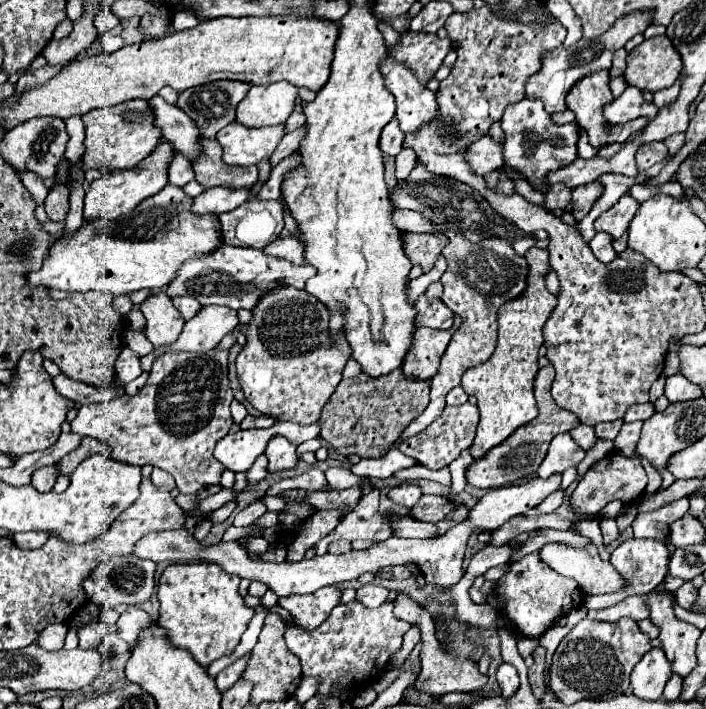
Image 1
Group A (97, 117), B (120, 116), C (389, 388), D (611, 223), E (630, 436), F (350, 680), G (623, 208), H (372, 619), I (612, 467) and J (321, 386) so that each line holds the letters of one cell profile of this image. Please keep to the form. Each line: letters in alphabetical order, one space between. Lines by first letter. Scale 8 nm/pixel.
A B
C
D G
E
F H
I
J

